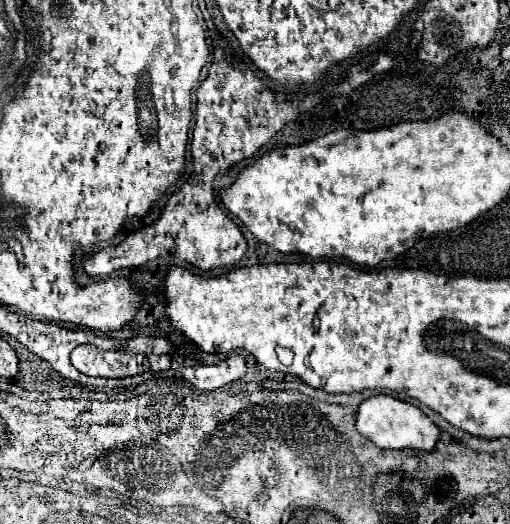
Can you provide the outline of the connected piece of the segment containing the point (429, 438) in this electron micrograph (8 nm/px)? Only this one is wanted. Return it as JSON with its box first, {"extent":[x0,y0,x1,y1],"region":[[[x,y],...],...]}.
{"extent":[356,395,440,451],"region":[[[390,395],[370,397],[360,403],[358,413],[356,413],[356,431],[382,449],[410,447],[410,449],[432,451],[438,441],[438,435],[440,435],[440,429],[418,407],[414,407],[412,403],[394,399]]]}

